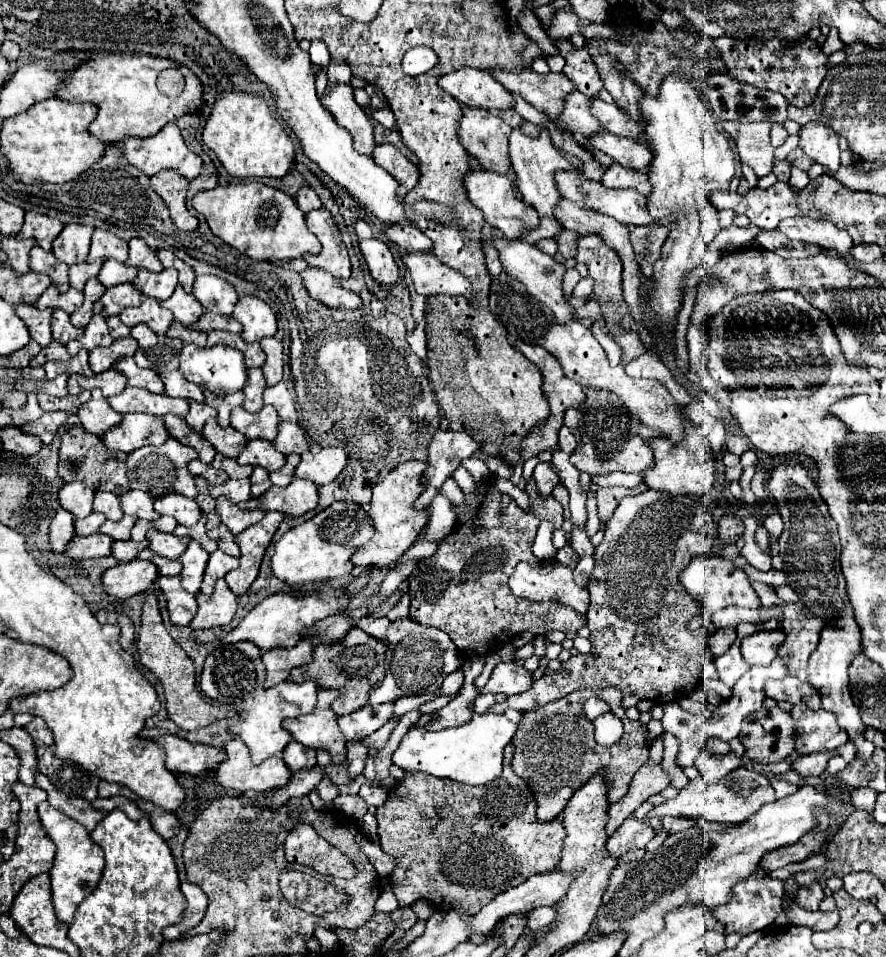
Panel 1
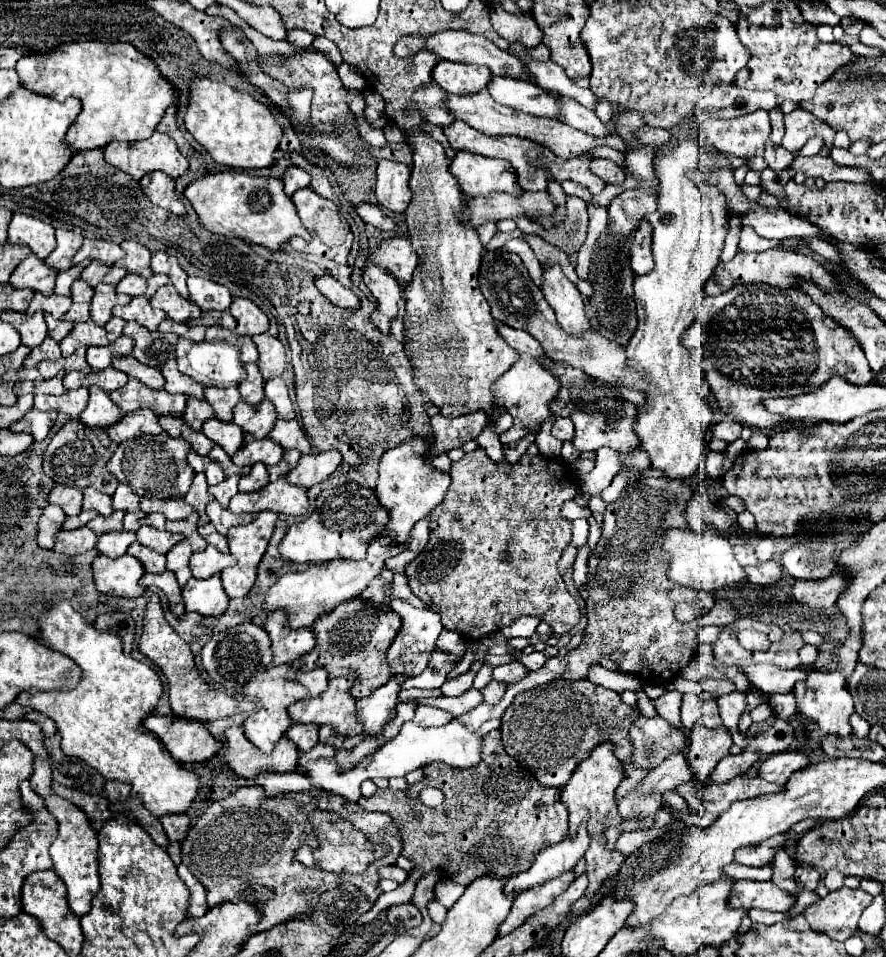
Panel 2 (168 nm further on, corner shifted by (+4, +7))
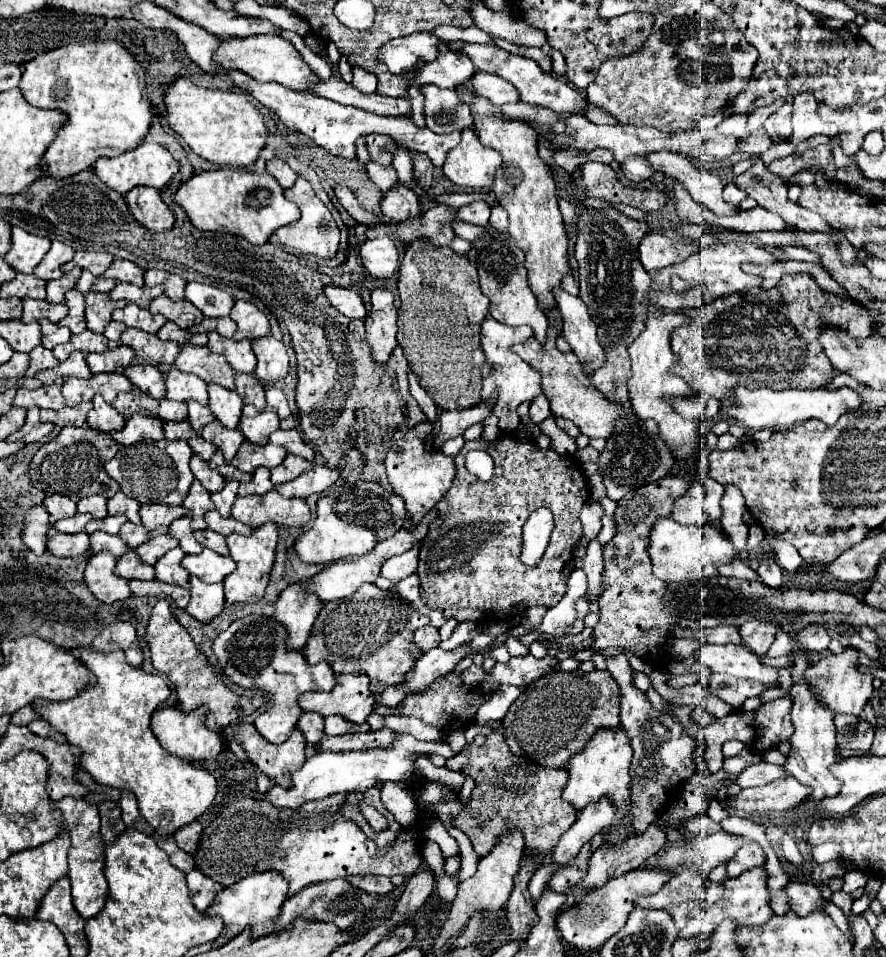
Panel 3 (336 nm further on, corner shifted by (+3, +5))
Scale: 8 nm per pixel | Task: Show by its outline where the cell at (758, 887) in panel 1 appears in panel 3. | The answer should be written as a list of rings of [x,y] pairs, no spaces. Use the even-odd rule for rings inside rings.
[[[788,882],[786,896],[790,910],[794,910],[798,916],[820,910],[824,904],[824,900],[820,898],[820,888],[810,882]]]

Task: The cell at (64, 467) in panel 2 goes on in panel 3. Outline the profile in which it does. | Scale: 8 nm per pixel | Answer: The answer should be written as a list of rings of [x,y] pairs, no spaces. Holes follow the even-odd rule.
[[[66,426],[54,440],[40,446],[32,458],[28,476],[32,484],[46,494],[64,494],[70,498],[100,494],[104,498],[112,498],[118,492],[118,482],[106,474],[104,462],[114,458],[116,452],[118,442],[114,442],[110,434],[90,430],[90,426]]]

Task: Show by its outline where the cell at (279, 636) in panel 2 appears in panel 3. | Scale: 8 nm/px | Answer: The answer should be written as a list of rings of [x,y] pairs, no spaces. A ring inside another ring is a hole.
[[[304,584],[288,586],[280,594],[276,602],[274,618],[282,622],[288,630],[288,640],[286,640],[288,650],[304,648],[320,610],[322,610],[322,602],[318,602],[318,598],[308,594]]]

